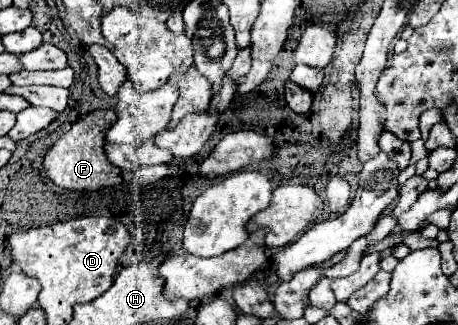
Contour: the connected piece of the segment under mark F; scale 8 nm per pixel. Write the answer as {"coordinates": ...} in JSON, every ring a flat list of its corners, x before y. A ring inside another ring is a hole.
{"coordinates":[[107,108,107,110,95,110,77,120,69,132,65,132,53,146,47,148,45,152,45,172,47,176,61,188,69,190,99,190,105,186,115,186,125,180,133,180,133,174,113,166,105,152,103,152,103,134,107,126,117,118,117,112]]}

